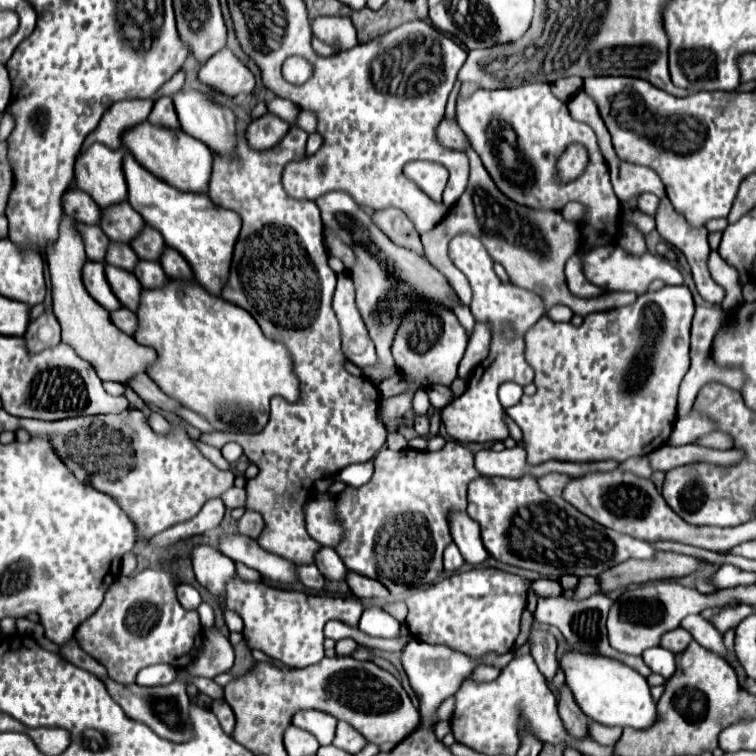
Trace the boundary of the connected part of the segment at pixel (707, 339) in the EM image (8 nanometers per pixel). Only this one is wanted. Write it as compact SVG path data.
M697 306L695 308L695 316L693 316L693 326L690 330L690 367L689 372L685 374L685 378L681 381L681 390L679 390L679 406L677 406L677 418L682 418L689 413L689 410L693 408L693 402L695 402L695 396L697 392L703 388L703 384L707 382L721 382L721 384L727 384L735 390L741 388L743 384L743 376L737 372L737 370L719 370L713 360L709 358L709 344L711 344L711 338L715 336L715 332L719 330L719 326L723 324L725 320L725 310L721 306Z

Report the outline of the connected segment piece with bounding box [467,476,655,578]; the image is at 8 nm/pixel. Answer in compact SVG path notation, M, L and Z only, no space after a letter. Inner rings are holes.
M533 476L523 478L477 478L469 484L469 518L479 522L481 538L487 552L509 566L539 572L547 578L559 578L561 574L575 576L599 576L601 572L637 558L651 560L655 548L627 534L609 530L577 508L567 504L561 496L545 496ZM515 520L515 530L513 530ZM531 530L531 536L529 536ZM531 550L531 556L529 556Z

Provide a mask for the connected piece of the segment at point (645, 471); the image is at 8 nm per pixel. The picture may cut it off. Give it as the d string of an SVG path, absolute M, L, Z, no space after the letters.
M647 455L629 458L629 460L625 460L625 462L621 464L621 468L631 470L631 472L635 472L635 474L639 474L639 476L645 476L645 478L649 478L649 476L653 474L653 468L651 468L651 464L649 464L649 457Z

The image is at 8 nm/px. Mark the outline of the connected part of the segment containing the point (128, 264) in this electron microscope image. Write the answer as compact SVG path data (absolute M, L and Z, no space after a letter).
M111 244L109 252L107 252L107 264L123 268L127 272L133 272L133 268L137 266L139 256L131 250L129 244Z

